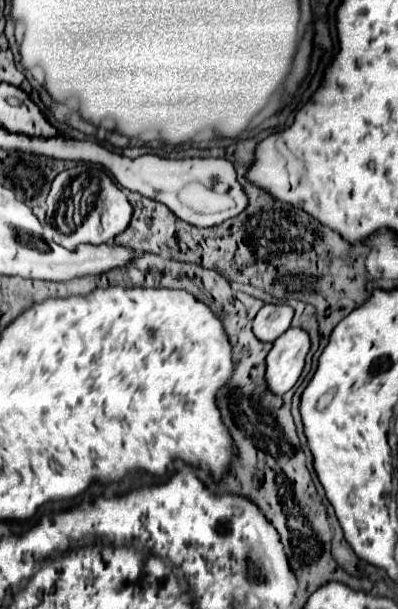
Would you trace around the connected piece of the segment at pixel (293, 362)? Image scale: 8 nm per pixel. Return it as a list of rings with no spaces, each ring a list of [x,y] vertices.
[[[288,328],[274,342],[266,358],[268,364],[266,382],[272,392],[286,394],[298,384],[304,372],[308,352],[310,352],[310,334],[302,328]]]

